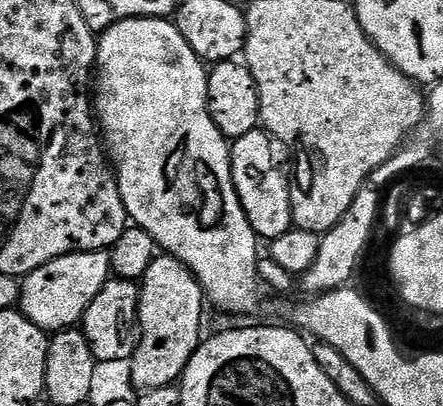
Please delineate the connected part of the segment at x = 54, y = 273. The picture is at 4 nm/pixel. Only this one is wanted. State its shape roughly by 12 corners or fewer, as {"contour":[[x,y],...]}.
{"contour":[[108,250],[23,275],[18,309],[71,330],[112,273]]}

